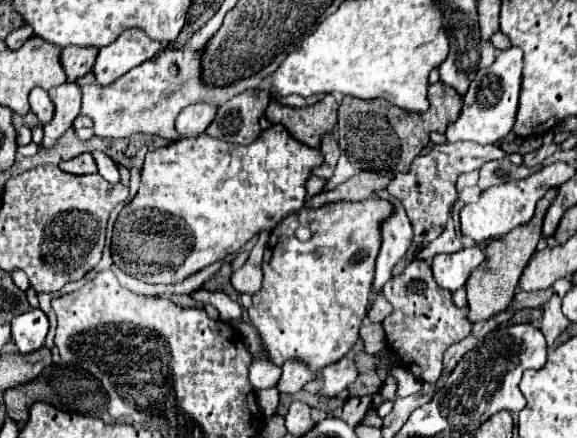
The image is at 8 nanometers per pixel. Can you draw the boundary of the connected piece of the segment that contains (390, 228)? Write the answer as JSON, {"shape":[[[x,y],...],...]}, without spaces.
{"shape":[[[378,191],[376,197],[390,201],[394,205],[396,213],[382,223],[382,247],[380,247],[380,255],[376,261],[372,301],[380,295],[384,283],[392,279],[394,265],[404,257],[404,253],[408,251],[408,247],[412,243],[412,225],[406,217],[404,207],[394,197],[390,197],[390,193],[386,193],[386,191]]]}

